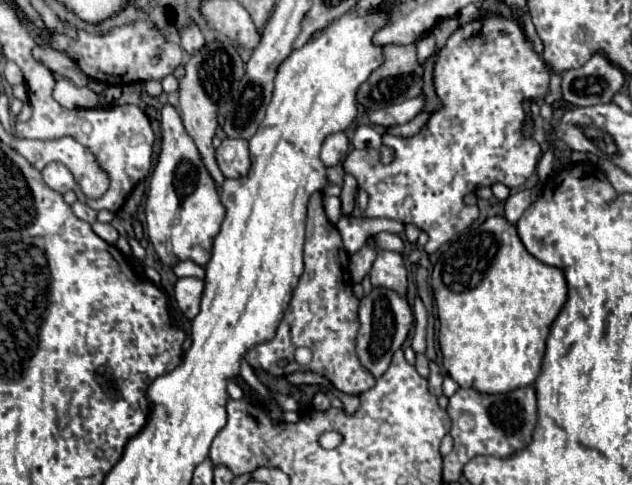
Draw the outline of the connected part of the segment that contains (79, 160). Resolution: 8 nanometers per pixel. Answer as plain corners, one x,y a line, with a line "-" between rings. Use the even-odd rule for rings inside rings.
62,137
56,141
26,141
26,161
36,167
44,169
52,161
64,163
80,189
90,199
100,199
110,185
108,173
98,165
96,157
80,145
72,137

